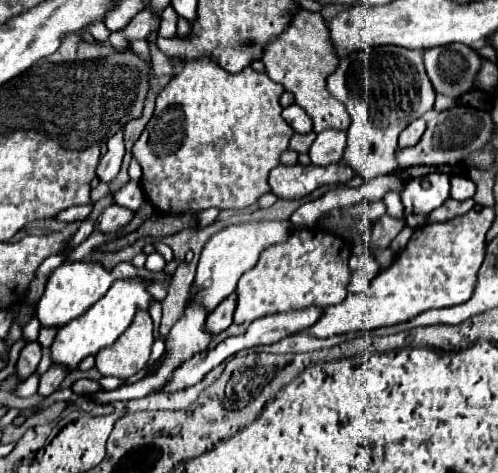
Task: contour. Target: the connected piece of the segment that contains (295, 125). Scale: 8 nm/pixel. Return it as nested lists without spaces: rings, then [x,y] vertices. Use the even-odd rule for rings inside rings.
[[[290,105],[282,111],[282,117],[284,121],[296,131],[296,133],[310,133],[312,131],[312,121],[310,117],[306,115],[306,111],[298,105]]]

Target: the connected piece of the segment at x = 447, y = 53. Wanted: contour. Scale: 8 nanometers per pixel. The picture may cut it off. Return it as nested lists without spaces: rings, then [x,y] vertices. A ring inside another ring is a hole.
[[[462,43],[424,51],[426,73],[436,93],[444,93],[454,99],[472,89],[480,63],[482,59],[478,53]]]

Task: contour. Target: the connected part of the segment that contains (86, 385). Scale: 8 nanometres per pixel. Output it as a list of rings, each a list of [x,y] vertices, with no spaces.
[[[80,379],[72,385],[72,391],[78,393],[78,395],[84,395],[84,393],[96,393],[96,391],[104,391],[102,385],[98,381],[90,381],[90,379]]]

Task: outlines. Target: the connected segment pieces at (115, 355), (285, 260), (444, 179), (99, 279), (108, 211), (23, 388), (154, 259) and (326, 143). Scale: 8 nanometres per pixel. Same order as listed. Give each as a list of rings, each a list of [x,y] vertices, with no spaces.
[[[138,309],[134,321],[122,333],[122,337],[118,337],[118,341],[114,341],[110,349],[102,349],[102,353],[98,353],[96,369],[104,377],[112,375],[128,379],[146,365],[152,343],[154,343],[152,317],[146,311]]]
[[[316,227],[294,229],[288,241],[266,249],[258,265],[246,271],[238,281],[238,305],[234,311],[234,323],[252,323],[264,315],[304,309],[310,305],[338,305],[348,295],[346,285],[350,279],[350,253],[352,245],[342,237],[334,237],[330,231]]]
[[[430,173],[426,177],[410,179],[402,191],[406,215],[430,213],[450,197],[450,177],[446,173]]]
[[[80,261],[80,263],[64,263],[64,265],[60,265],[50,275],[50,279],[46,283],[46,291],[40,297],[40,301],[38,301],[36,317],[40,321],[40,327],[62,327],[62,325],[70,323],[72,319],[80,317],[122,275],[126,275],[126,273],[122,273],[122,271],[106,271],[100,263],[92,263],[92,261]]]
[[[110,205],[100,213],[100,217],[94,223],[94,229],[104,235],[112,235],[124,229],[132,221],[132,217],[134,217],[134,211],[120,205]]]
[[[30,375],[26,381],[22,381],[18,387],[14,387],[14,395],[16,397],[30,397],[34,395],[38,389],[38,375]]]
[[[152,253],[152,255],[148,255],[148,259],[146,259],[146,269],[148,269],[148,271],[158,273],[158,271],[164,269],[164,265],[166,265],[166,261],[164,261],[164,257],[162,257],[160,253]]]
[[[322,131],[310,145],[308,157],[314,165],[330,165],[342,161],[346,149],[346,135],[342,131]]]

